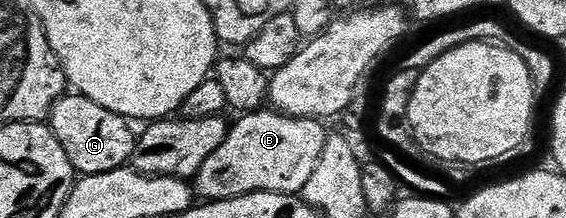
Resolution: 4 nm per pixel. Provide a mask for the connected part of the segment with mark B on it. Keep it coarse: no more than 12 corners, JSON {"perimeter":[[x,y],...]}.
{"perimeter":[[238,116],[196,196],[300,194],[323,155],[316,117]]}

